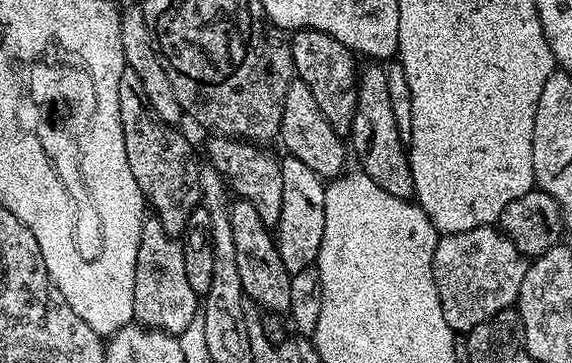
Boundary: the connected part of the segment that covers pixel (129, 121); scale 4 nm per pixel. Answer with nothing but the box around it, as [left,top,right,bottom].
[118,67,201,237]

